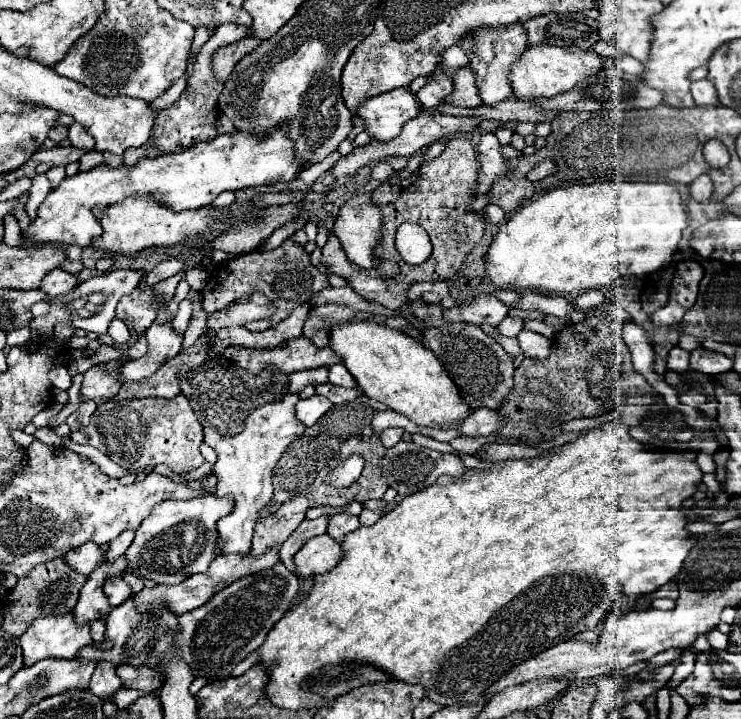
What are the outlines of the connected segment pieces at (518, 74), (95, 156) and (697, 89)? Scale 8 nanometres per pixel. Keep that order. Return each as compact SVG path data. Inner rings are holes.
M529 46L517 64L511 68L511 88L519 100L553 98L561 92L569 92L587 76L593 76L605 66L605 60L597 52L581 48L557 48L557 46Z
M97 150L87 152L87 154L81 156L81 160L79 160L79 170L91 170L91 168L99 166L101 162L103 162L103 154L101 154L101 152L97 152Z
M697 80L691 84L691 94L697 106L707 106L707 104L717 104L717 92L715 86L709 80Z

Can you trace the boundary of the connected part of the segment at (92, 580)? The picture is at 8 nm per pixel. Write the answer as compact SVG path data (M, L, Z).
M121 556L113 564L107 564L107 562L101 564L101 568L97 568L97 572L93 572L93 576L87 578L85 586L81 588L79 602L77 602L75 610L73 610L73 620L75 620L77 626L83 626L83 624L87 624L91 620L97 620L97 618L105 616L111 610L109 602L105 600L105 594L101 592L101 586L109 576L121 574L125 570L127 570L125 556Z

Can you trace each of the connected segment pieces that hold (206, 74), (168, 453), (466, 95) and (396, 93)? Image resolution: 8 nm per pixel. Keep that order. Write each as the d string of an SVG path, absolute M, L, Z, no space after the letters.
M223 24L221 28L217 28L217 32L211 34L211 38L205 42L205 46L201 48L201 52L197 54L197 60L195 60L195 68L193 68L193 74L189 76L187 80L187 86L185 90L181 92L179 100L175 104L171 104L169 108L165 108L157 120L155 120L155 126L153 126L153 134L149 138L149 142L143 146L143 152L141 148L129 148L125 150L125 164L135 164L141 154L143 156L161 156L165 152L173 152L173 150L181 150L181 148L189 148L189 144L195 144L197 140L211 140L217 136L217 118L219 118L219 110L217 110L217 98L223 90L223 82L219 82L213 74L213 54L227 46L227 44L233 44L241 38L247 36L247 28L245 26L237 26L237 24Z
M179 394L171 400L143 398L143 400L109 400L91 416L91 424L69 436L73 442L91 444L103 450L117 464L133 464L133 468L147 468L167 464L173 472L189 472L203 464L199 446L203 442L203 426L197 420L189 400Z
M463 66L461 70L455 72L453 76L453 94L445 98L445 102L455 104L455 106L481 106L481 98L477 94L477 86L475 86L477 74L473 68Z
M395 88L385 94L373 96L365 100L361 108L357 108L357 116L365 120L365 130L371 132L373 138L389 142L397 134L407 120L419 114L419 100L409 88Z

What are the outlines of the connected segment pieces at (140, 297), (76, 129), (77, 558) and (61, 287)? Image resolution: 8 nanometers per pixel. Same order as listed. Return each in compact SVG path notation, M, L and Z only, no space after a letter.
M137 288L129 296L121 298L117 304L117 318L129 320L129 326L137 334L143 334L153 324L155 316L157 316L157 306L153 304L151 288L147 288L145 292Z
M79 124L69 126L69 142L75 148L95 148L95 140L85 130L81 130Z
M85 542L81 548L75 548L73 552L65 554L65 562L69 562L77 572L89 576L101 562L105 560L105 552L99 548L99 544Z
M55 268L55 270L51 270L51 272L41 280L39 290L43 290L49 298L55 298L55 296L63 296L63 294L67 294L69 290L73 290L75 284L77 284L77 276L67 274L67 272Z

